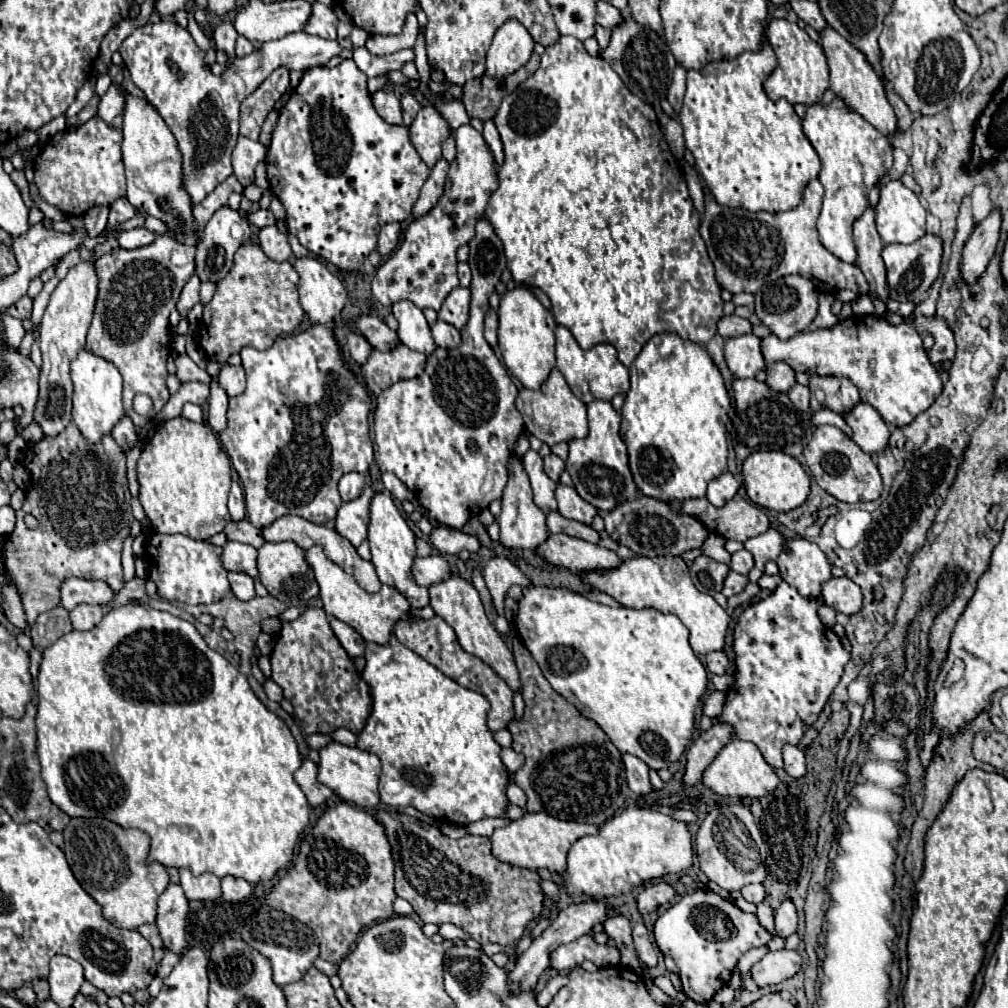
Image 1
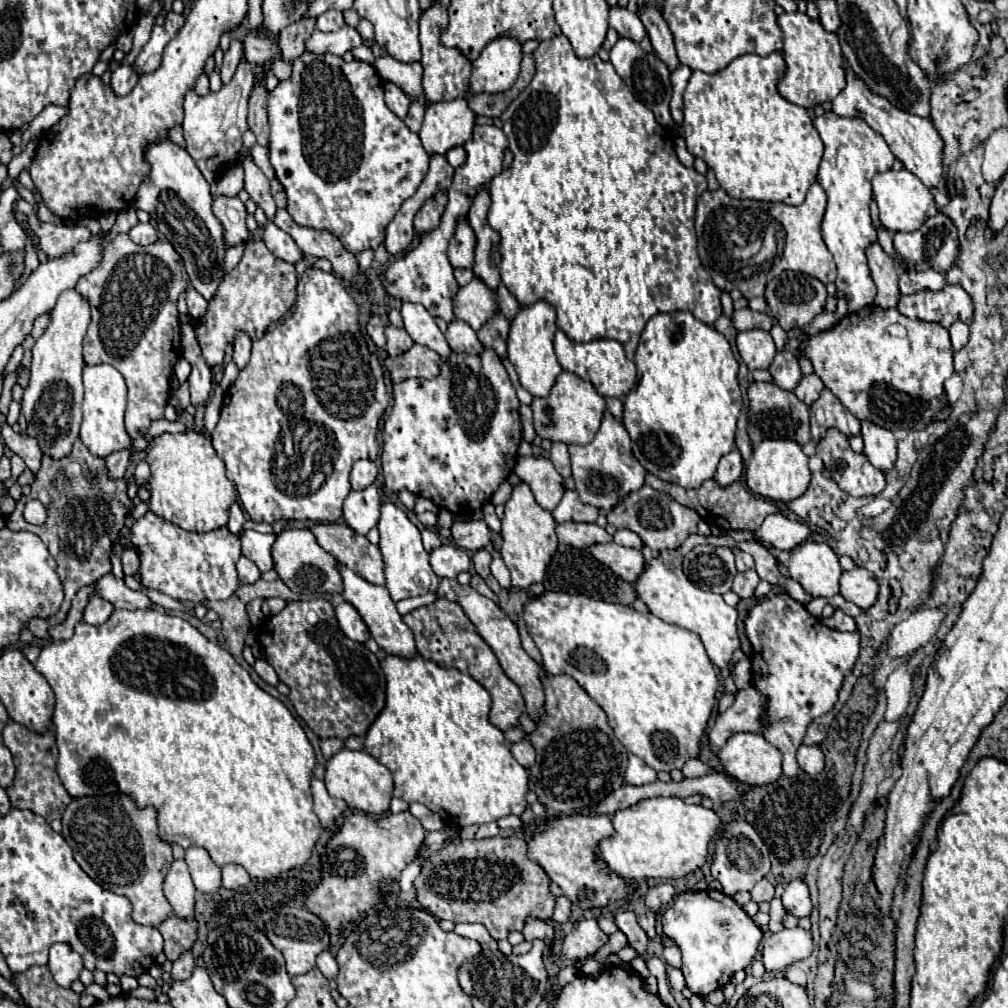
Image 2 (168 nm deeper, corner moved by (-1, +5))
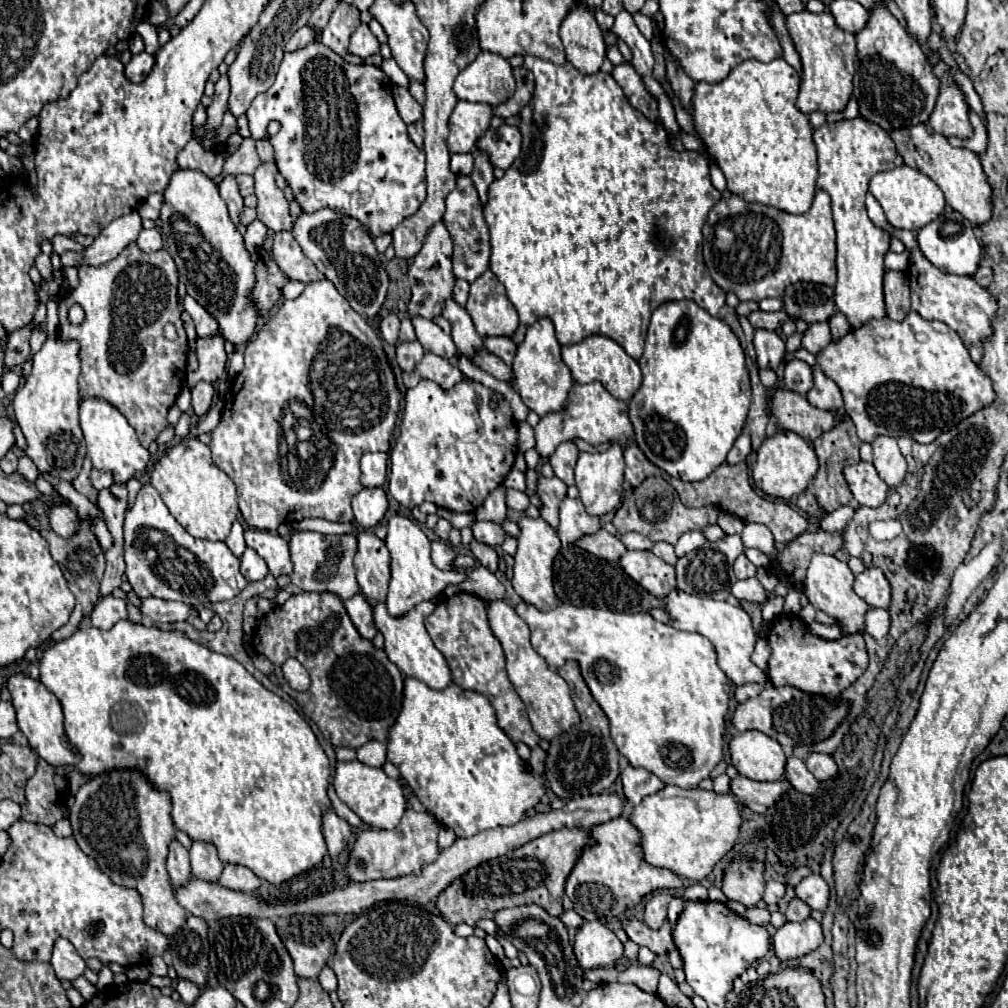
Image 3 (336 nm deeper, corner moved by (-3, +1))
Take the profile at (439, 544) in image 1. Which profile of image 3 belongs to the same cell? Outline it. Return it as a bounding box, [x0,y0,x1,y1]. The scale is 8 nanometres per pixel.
[472,521,504,547]

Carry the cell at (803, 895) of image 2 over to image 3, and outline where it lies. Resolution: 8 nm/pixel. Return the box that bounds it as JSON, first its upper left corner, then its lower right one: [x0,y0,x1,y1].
[796,875,828,911]

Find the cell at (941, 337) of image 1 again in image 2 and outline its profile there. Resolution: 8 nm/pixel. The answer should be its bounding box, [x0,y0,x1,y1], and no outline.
[898,285,974,327]

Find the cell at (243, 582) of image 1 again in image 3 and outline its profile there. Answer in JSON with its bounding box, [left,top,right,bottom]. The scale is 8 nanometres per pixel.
[240,549,268,581]

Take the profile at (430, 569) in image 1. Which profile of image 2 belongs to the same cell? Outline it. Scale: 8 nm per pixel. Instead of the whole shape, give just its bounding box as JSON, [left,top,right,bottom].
[430,545,472,579]

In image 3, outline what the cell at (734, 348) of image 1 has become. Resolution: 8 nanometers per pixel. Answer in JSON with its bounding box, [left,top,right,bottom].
[754,329,786,371]

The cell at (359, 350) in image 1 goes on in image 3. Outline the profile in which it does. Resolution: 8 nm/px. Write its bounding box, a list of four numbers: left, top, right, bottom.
[380,313,400,345]

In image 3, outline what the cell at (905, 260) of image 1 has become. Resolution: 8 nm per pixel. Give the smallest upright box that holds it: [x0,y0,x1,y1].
[916,213,982,275]

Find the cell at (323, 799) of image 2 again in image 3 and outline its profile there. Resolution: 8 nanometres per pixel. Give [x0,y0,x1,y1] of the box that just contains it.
[322,807,350,857]

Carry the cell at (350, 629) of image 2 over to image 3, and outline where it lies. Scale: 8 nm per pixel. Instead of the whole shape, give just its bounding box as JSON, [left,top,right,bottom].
[344,593,376,641]

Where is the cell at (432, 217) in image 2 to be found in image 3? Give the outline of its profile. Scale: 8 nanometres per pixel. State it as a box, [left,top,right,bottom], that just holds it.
[408,219,454,319]

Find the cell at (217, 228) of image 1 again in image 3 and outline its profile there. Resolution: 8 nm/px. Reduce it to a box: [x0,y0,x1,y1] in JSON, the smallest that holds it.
[220,177,244,227]

